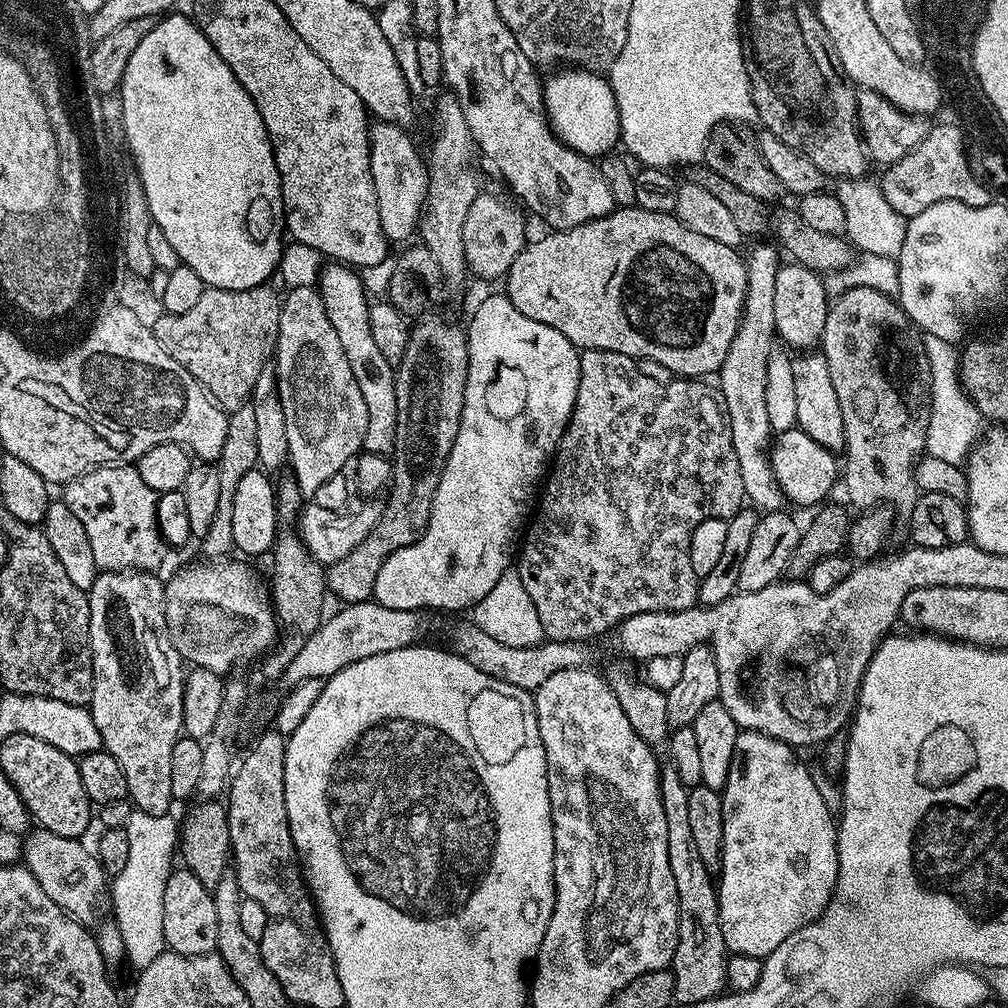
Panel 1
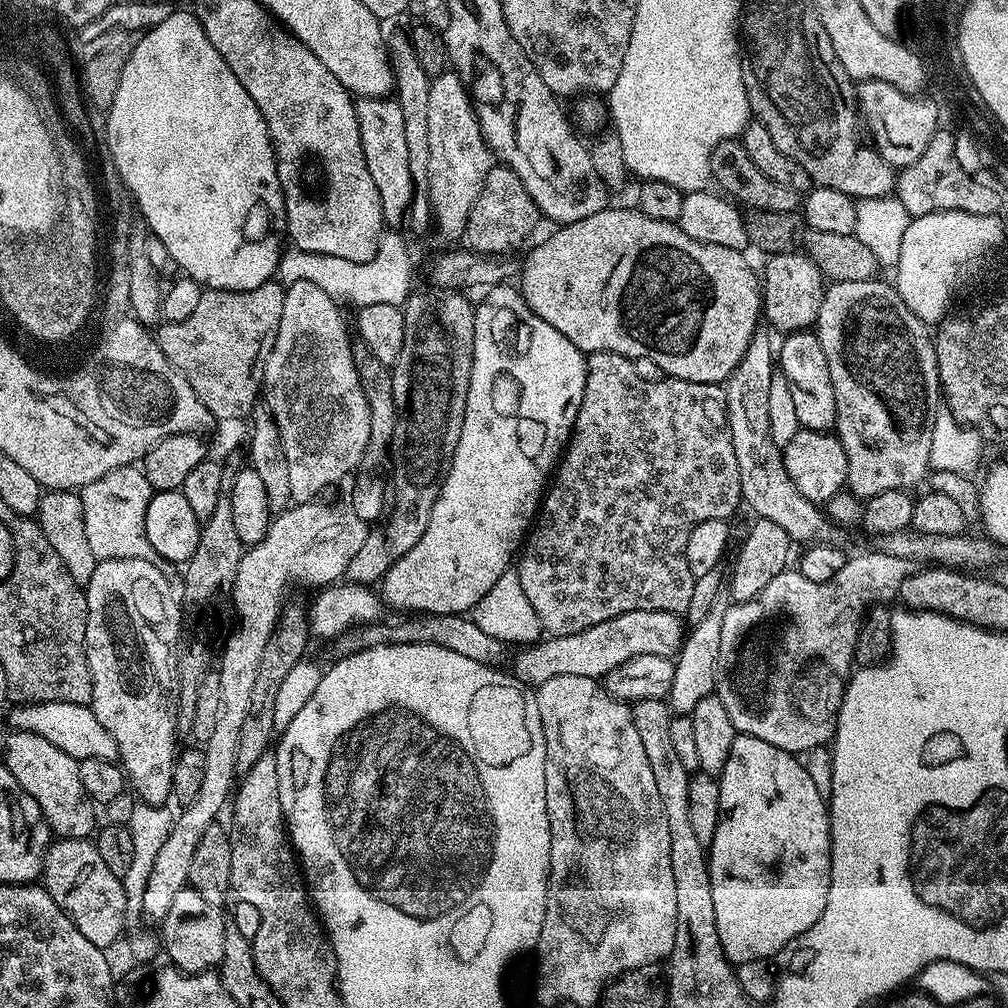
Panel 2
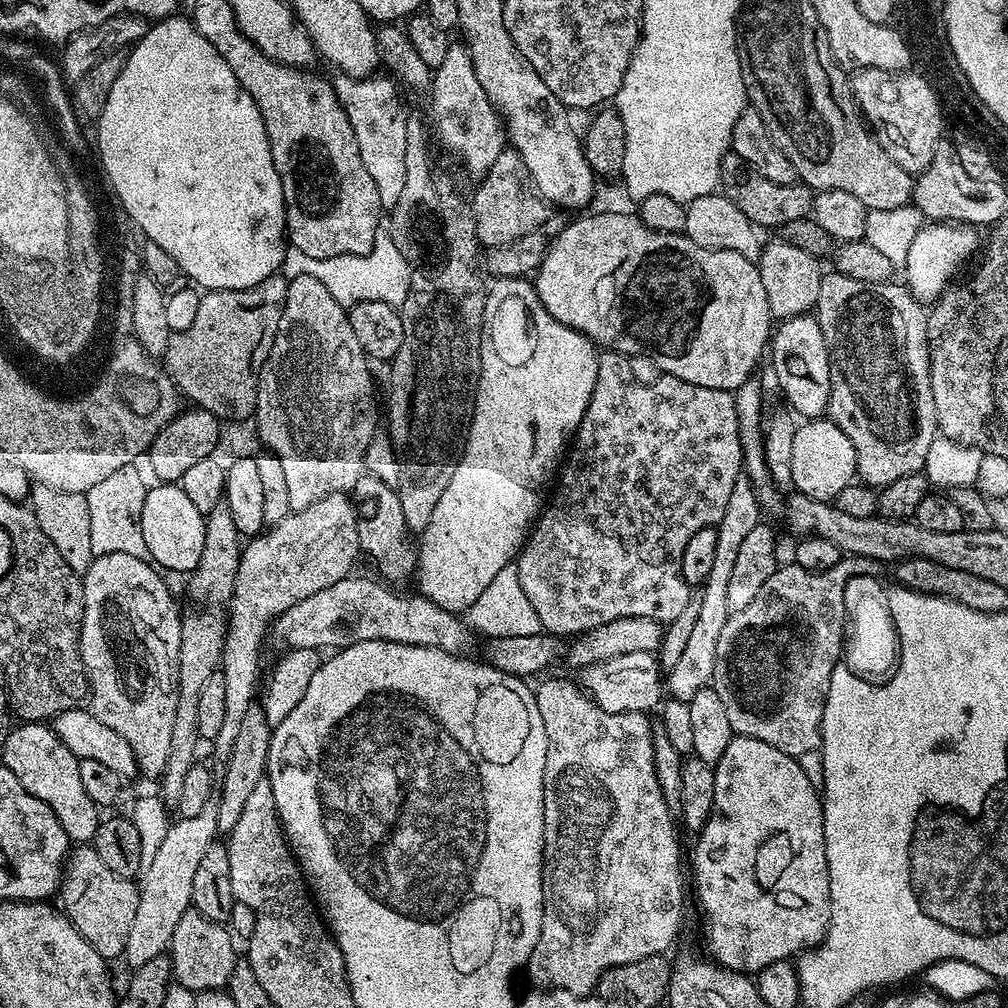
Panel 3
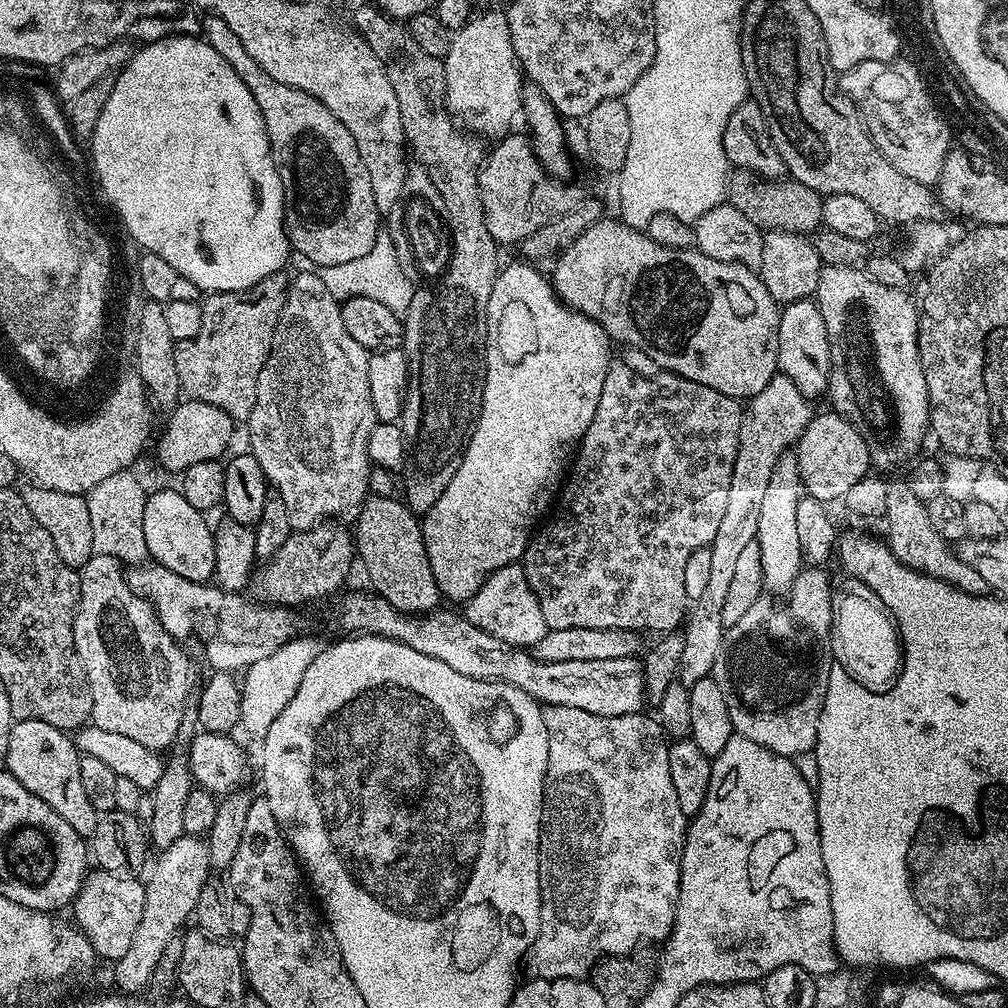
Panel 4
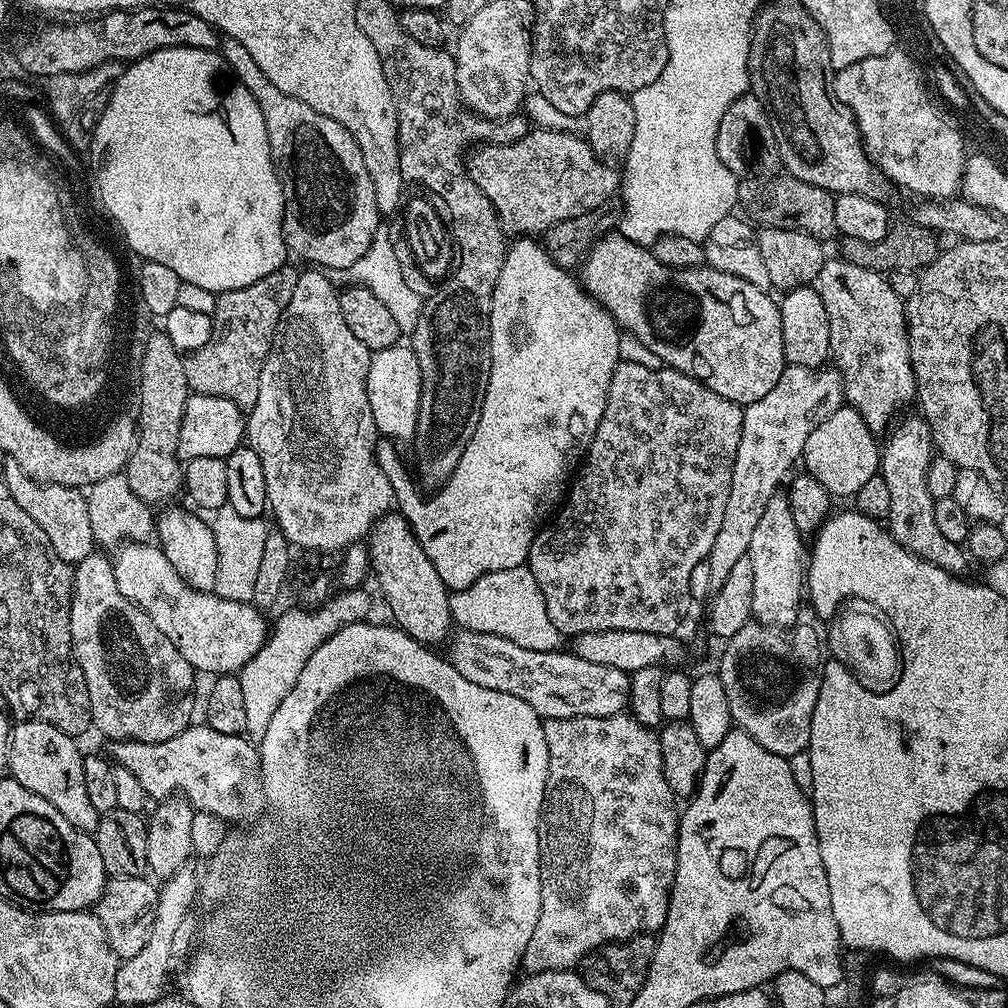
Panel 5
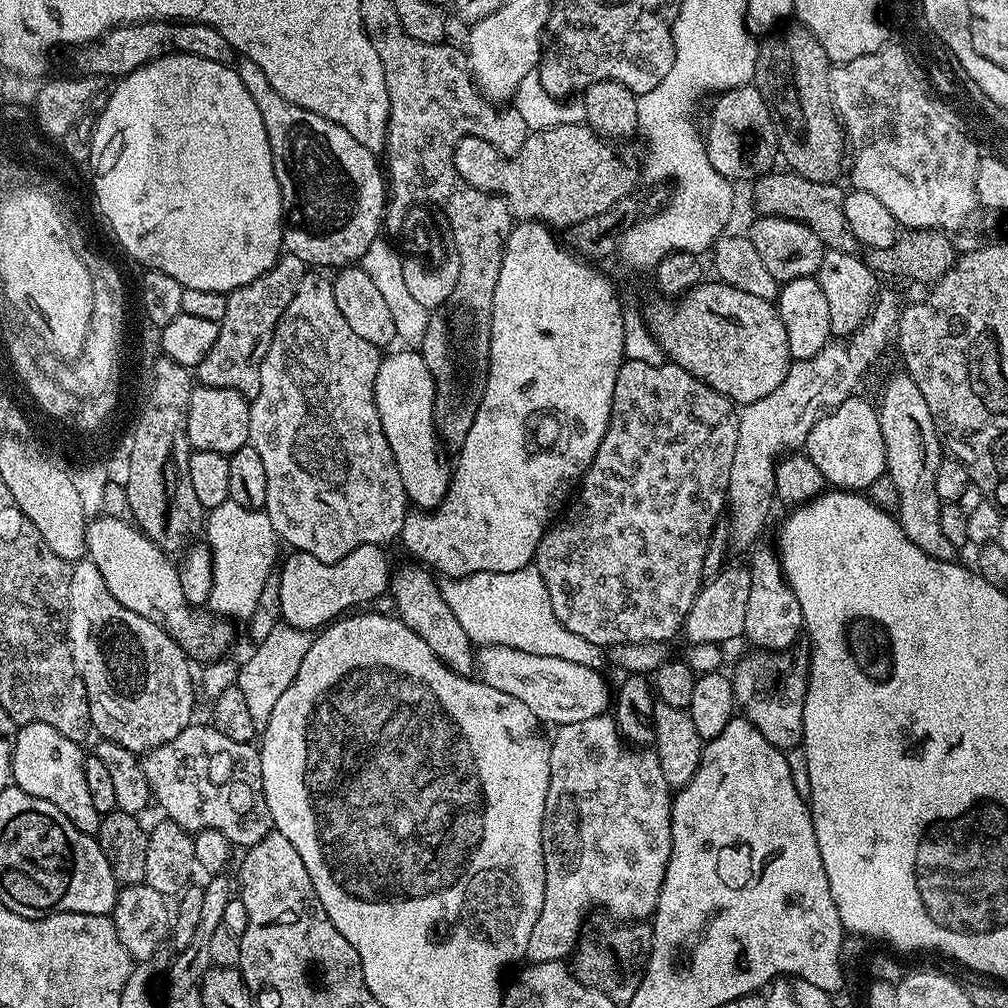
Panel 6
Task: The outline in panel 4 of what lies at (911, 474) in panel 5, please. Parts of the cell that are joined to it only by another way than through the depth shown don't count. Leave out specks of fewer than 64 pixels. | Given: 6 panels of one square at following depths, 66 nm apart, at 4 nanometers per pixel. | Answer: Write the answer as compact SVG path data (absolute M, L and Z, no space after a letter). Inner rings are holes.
M892 480L888 485L890 495L887 498L886 506L888 514L886 517L886 525L888 524L888 537L886 543L892 549L898 559L906 565L907 568L913 568L915 572L925 572L928 576L933 576L939 580L944 580L948 584L952 584L958 590L970 592L974 596L987 596L990 589L986 578L982 578L982 574L978 574L978 570L973 570L971 566L966 566L966 562L962 562L962 558L956 556L955 547L949 541L942 538L942 534L938 534L938 530L934 530L934 526L930 526L930 514L925 501L918 498L918 494L914 494L911 483L900 480Z

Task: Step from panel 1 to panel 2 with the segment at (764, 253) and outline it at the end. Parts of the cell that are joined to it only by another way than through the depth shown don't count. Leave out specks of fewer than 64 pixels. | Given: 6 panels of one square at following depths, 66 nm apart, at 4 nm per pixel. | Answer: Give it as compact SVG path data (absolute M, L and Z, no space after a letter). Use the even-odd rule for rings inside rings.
M758 330L752 336L742 362L731 372L722 387L726 398L730 442L734 442L734 458L738 458L740 495L745 505L756 511L761 520L769 520L786 530L788 537L800 546L813 544L843 545L845 529L833 524L824 514L821 505L802 498L798 488L786 474L782 450L770 438L770 378L778 371L778 356L772 340Z

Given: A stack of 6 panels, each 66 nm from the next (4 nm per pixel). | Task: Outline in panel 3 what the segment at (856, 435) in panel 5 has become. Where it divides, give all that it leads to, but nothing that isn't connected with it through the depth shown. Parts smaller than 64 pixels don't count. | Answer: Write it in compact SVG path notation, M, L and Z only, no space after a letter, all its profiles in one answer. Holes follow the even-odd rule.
M808 418L803 423L794 434L794 451L790 461L791 487L801 496L835 501L836 496L857 479L854 442L831 418Z

